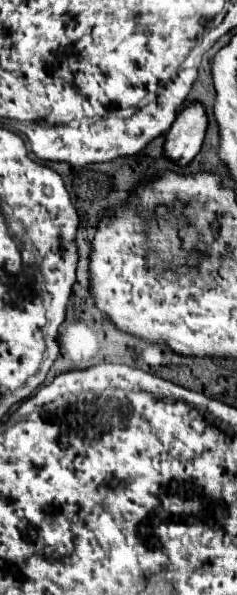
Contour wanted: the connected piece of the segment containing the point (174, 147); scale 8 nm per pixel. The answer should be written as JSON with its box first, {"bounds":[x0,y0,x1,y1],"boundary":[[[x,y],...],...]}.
{"bounds":[165,102,209,164],"boundary":[[[201,102],[189,104],[167,132],[165,156],[179,164],[189,164],[201,150],[207,124],[209,120],[205,106]]]}

